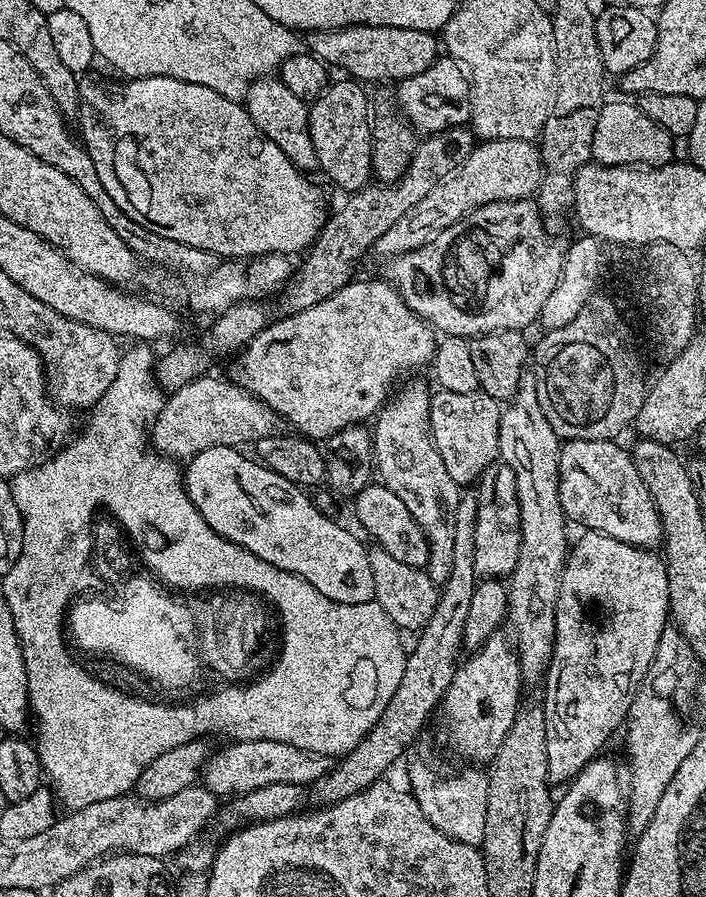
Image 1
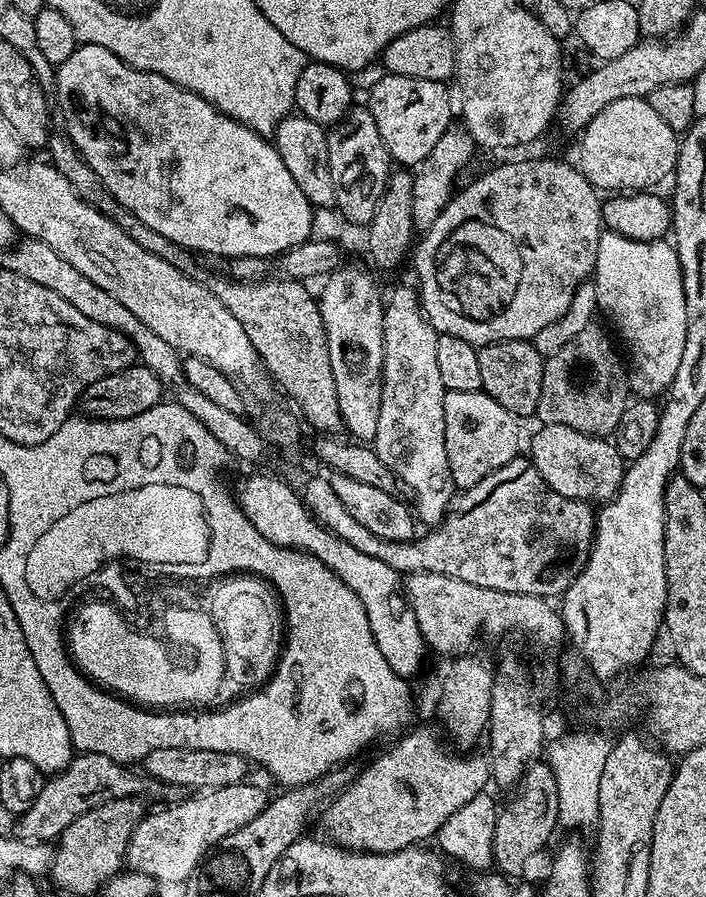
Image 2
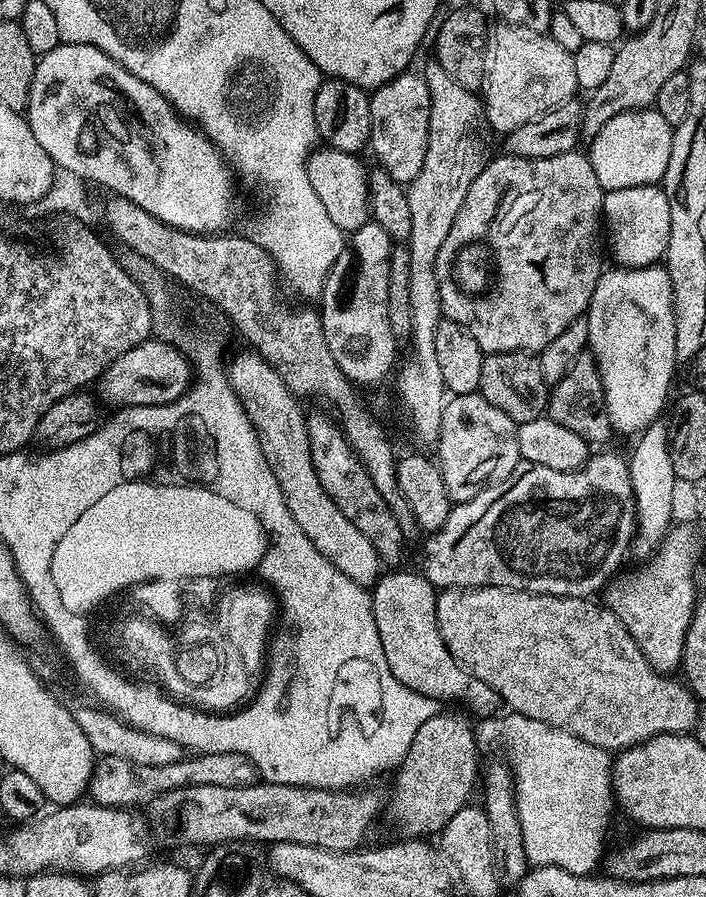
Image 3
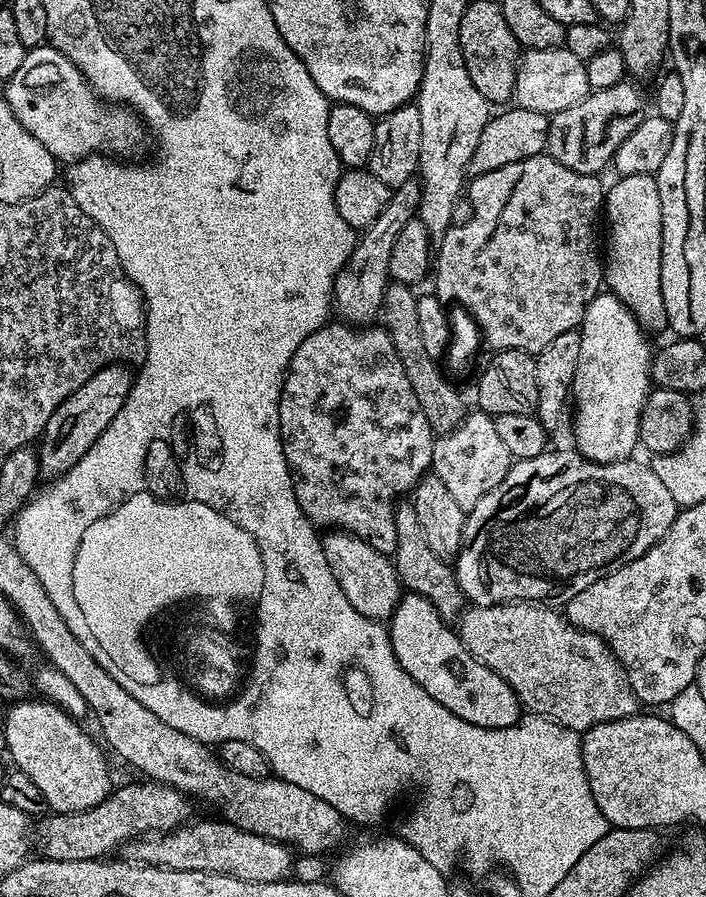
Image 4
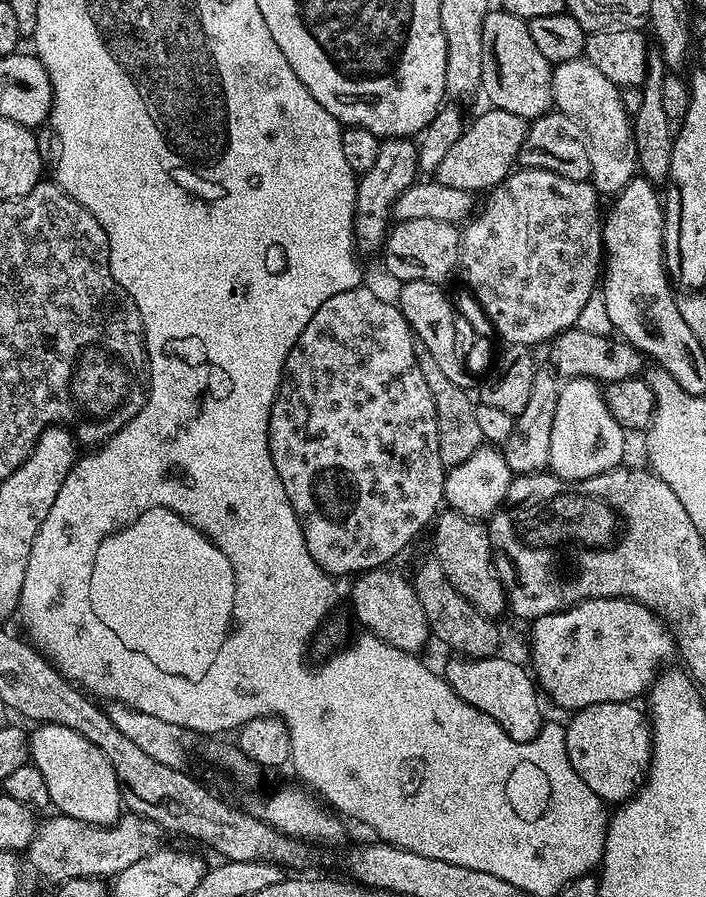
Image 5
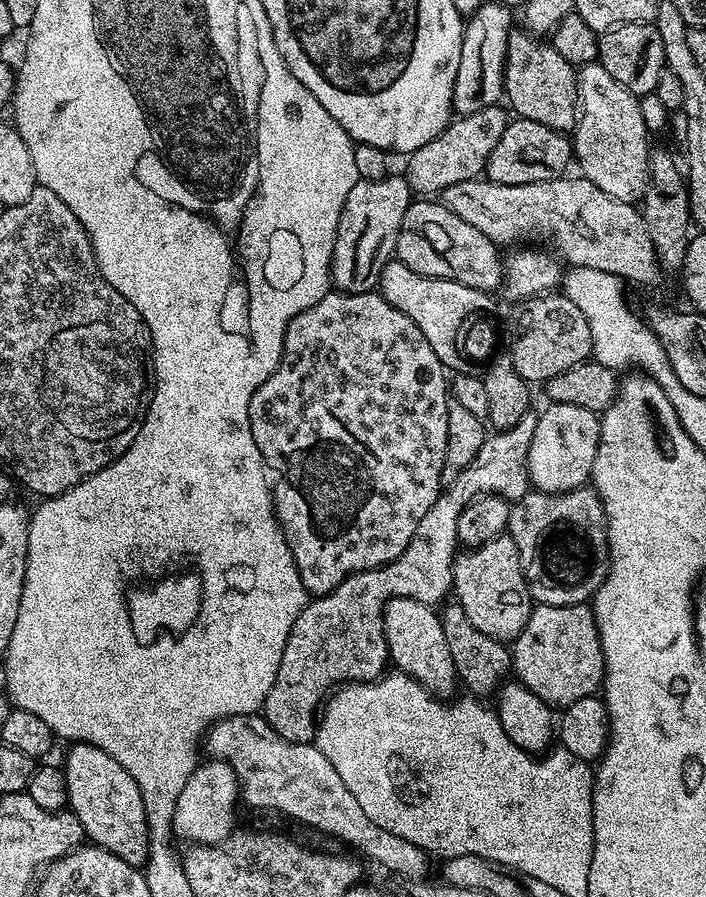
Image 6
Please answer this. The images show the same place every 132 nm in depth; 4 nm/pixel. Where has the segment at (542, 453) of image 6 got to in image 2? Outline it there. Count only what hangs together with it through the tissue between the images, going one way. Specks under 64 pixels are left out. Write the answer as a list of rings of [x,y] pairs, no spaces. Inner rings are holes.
[[[605,230],[598,242],[594,283],[599,311],[608,315],[614,332],[616,327],[619,343],[628,347],[631,391],[640,398],[667,393],[682,362],[687,330],[683,270],[675,247],[667,239],[638,242]]]

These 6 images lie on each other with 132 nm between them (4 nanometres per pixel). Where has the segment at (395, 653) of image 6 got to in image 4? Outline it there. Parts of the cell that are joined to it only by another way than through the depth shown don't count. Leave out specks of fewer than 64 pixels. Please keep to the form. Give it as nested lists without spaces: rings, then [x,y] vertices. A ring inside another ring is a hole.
[[[332,530],[321,539],[320,545],[326,554],[326,562],[330,562],[330,570],[334,570],[334,578],[338,578],[338,586],[342,586],[342,594],[346,594],[350,606],[371,620],[391,621],[394,610],[402,595],[402,585],[396,565],[385,553],[374,550],[362,538],[350,535],[349,532]]]

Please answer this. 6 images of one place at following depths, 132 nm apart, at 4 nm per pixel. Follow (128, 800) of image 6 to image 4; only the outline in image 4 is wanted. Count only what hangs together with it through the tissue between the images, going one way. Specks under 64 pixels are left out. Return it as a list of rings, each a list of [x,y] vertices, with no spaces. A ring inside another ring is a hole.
[[[32,699],[13,703],[4,720],[4,744],[16,763],[13,765],[42,790],[44,803],[52,812],[81,812],[98,806],[114,791],[112,772],[107,758],[100,753],[101,745],[96,745],[59,705]]]

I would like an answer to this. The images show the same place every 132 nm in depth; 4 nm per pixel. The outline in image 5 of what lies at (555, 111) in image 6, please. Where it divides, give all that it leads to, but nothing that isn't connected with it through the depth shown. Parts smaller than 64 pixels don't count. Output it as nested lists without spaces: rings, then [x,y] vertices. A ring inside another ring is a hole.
[[[489,10],[482,22],[480,88],[491,107],[518,114],[525,122],[543,116],[553,107],[552,70],[553,65],[534,46],[527,20],[503,10]]]

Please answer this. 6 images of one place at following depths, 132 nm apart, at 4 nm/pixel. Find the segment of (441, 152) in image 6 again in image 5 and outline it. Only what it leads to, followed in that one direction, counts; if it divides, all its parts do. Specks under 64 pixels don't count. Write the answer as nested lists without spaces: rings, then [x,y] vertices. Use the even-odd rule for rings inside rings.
[[[489,107],[476,121],[465,127],[464,133],[446,150],[438,170],[434,173],[442,186],[454,186],[454,190],[466,190],[484,194],[501,184],[508,173],[517,167],[520,147],[528,133],[528,124],[518,114],[510,114],[501,108]]]

